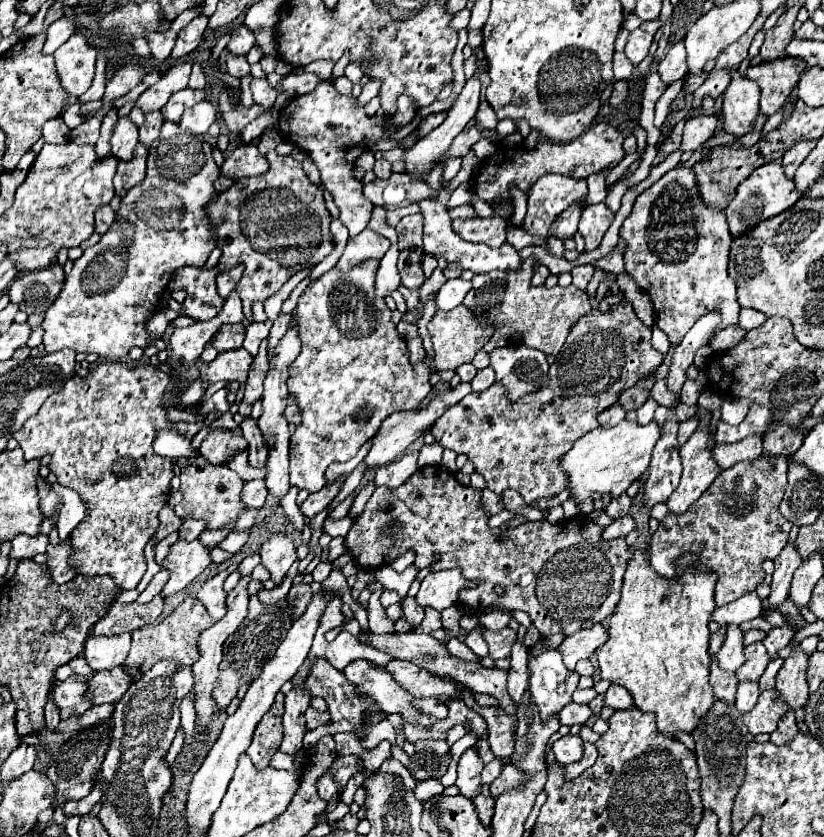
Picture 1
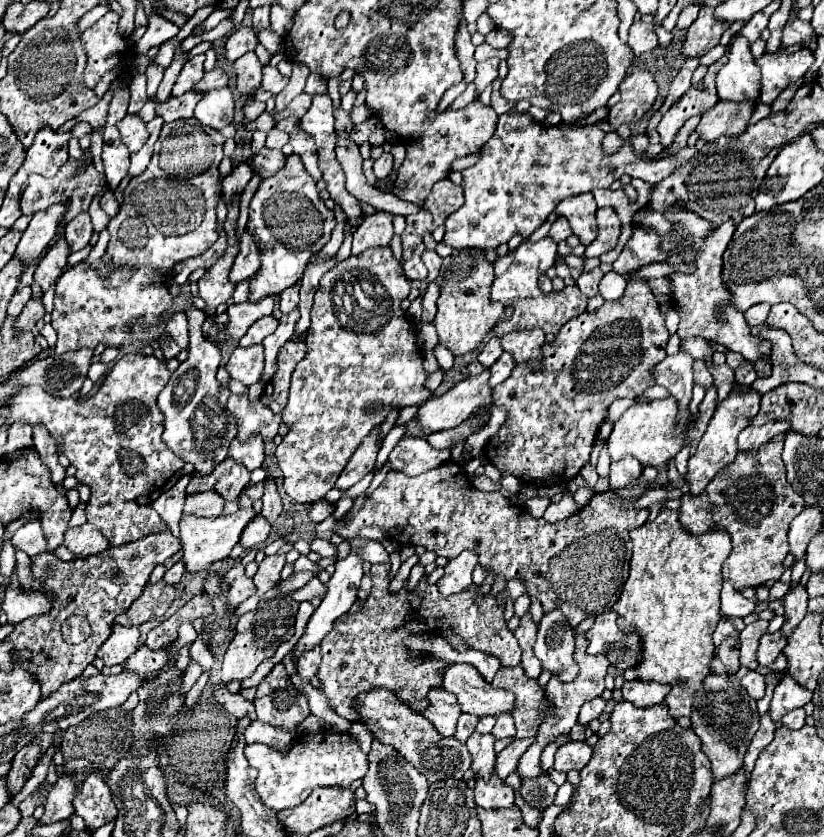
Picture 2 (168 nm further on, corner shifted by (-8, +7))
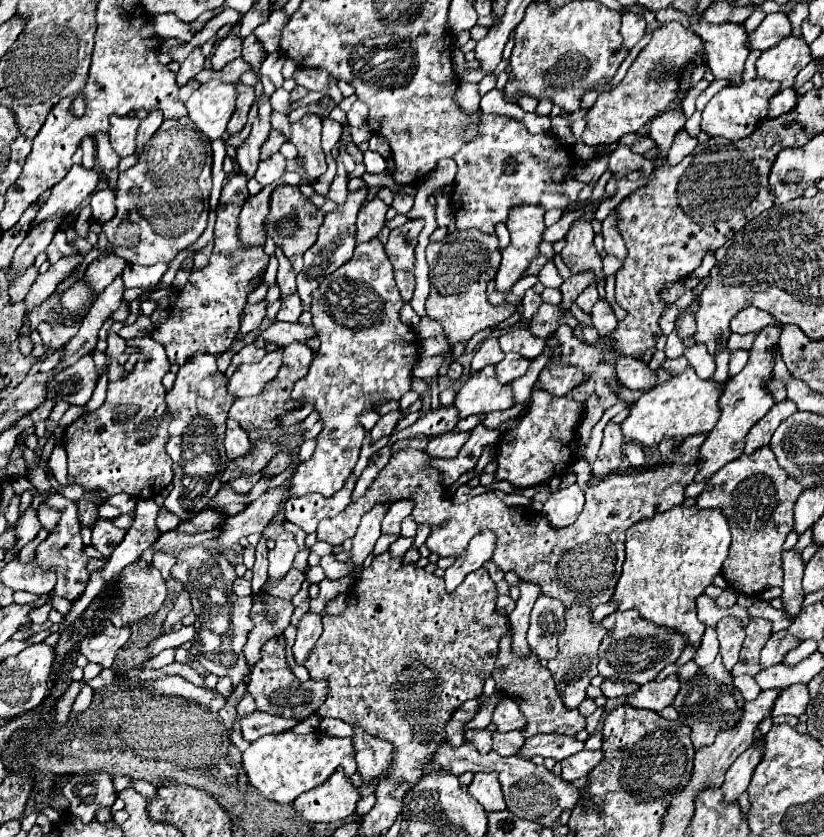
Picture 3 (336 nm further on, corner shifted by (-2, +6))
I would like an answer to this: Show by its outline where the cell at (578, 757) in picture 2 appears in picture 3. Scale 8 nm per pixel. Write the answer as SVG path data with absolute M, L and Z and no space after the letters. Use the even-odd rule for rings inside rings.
M582 749L578 753L574 753L572 757L566 757L564 761L560 761L562 765L562 779L564 781L574 781L574 779L580 779L580 777L586 777L588 769L592 769L596 763L602 761L602 751L588 751L588 749Z

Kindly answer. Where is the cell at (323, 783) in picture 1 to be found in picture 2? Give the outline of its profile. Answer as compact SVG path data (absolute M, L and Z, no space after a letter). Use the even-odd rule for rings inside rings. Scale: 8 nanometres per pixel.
M348 732L304 734L288 752L278 752L266 744L248 744L244 750L252 768L258 770L256 792L260 800L272 810L294 808L308 798L318 786L350 786L354 780L362 780L368 770L368 758L360 744Z

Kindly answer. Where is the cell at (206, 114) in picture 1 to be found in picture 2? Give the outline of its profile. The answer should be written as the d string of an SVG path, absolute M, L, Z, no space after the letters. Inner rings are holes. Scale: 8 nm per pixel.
M228 86L210 90L196 104L194 116L202 126L210 126L214 130L222 130L234 118L234 94Z

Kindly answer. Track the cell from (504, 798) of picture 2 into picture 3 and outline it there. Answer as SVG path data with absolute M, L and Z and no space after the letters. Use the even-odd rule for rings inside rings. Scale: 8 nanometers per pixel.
M476 773L468 785L468 793L486 809L486 811L504 811L506 803L498 783L498 773Z

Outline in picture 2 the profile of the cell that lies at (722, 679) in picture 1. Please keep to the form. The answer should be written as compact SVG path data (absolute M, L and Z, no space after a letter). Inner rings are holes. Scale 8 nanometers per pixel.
M724 638L722 644L718 646L718 654L720 662L726 666L726 670L730 674L734 674L740 664L738 664L738 656L740 656L740 644L738 644L738 638Z

